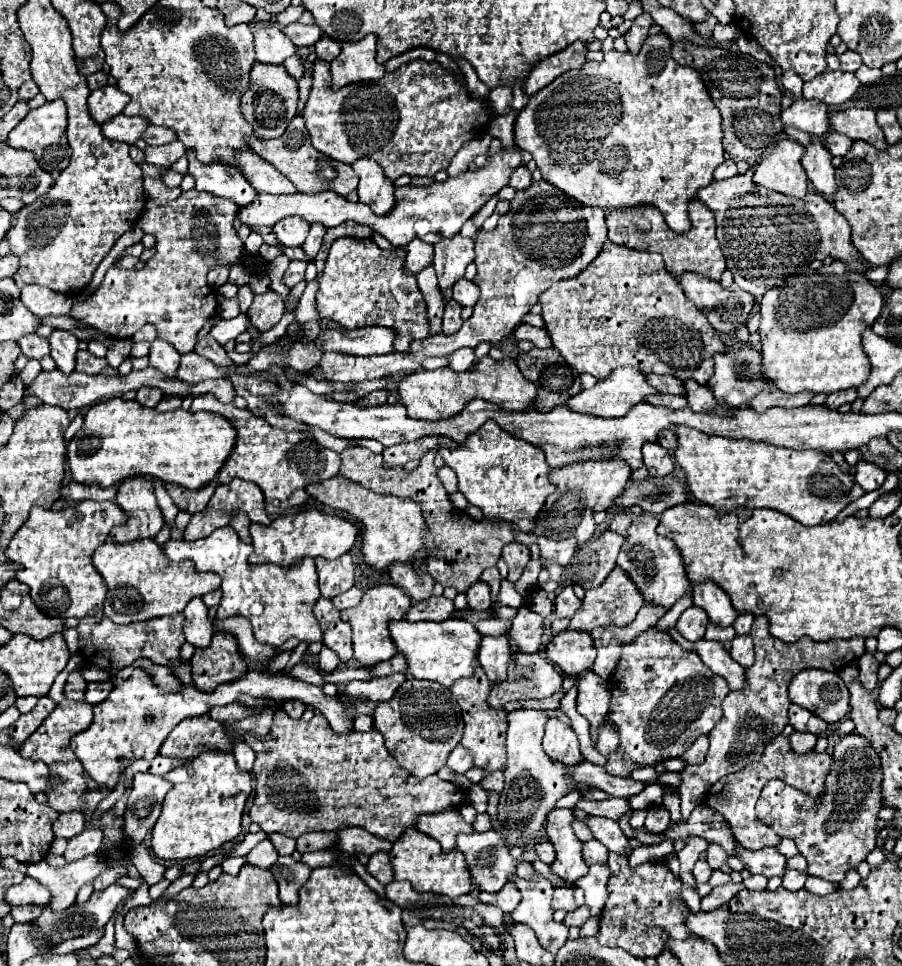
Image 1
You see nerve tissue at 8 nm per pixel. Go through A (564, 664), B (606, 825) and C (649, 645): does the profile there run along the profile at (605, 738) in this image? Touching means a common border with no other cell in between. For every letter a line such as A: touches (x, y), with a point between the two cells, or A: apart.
A: apart
B: apart
C: touches (617, 735)

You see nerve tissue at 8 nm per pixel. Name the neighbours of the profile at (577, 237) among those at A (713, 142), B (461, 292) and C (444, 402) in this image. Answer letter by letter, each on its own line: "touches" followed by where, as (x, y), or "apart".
A: touches (571, 195)
B: touches (479, 292)
C: touches (414, 373)

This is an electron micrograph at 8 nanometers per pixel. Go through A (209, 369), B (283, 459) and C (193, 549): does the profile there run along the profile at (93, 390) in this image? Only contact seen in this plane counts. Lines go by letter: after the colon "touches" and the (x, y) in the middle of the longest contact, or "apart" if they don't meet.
A: touches (198, 381)
B: touches (215, 397)
C: apart

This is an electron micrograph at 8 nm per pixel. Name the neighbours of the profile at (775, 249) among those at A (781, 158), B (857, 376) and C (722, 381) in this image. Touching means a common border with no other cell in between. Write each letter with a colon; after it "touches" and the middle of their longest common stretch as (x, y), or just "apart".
A: touches (758, 183)
B: touches (783, 281)
C: apart

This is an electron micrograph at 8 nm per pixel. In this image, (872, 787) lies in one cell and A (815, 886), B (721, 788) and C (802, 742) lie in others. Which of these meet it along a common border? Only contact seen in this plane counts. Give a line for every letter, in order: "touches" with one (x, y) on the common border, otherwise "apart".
A: touches (823, 878)
B: touches (793, 787)
C: apart

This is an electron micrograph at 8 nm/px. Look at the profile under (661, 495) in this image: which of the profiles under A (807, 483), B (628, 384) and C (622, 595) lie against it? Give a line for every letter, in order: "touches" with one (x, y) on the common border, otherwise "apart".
A: touches (687, 490)
B: apart
C: apart

